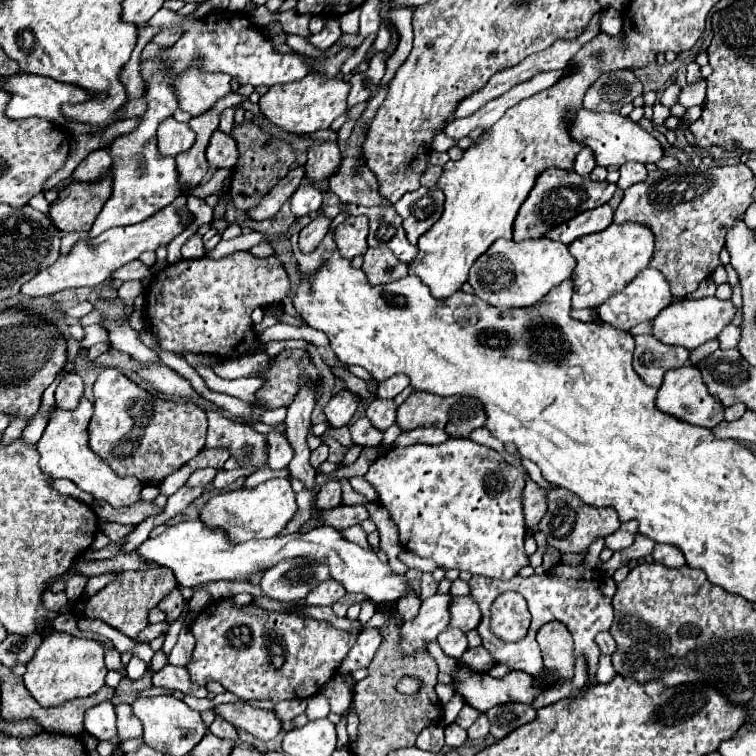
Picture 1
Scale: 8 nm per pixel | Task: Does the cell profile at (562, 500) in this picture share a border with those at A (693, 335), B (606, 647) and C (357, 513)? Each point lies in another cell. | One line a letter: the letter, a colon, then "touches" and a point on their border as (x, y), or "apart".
A: apart
B: apart
C: apart

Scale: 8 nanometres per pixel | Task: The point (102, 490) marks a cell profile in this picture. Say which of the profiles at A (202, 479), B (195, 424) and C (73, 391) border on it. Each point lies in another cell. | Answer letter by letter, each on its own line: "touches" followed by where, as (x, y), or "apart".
A: apart
B: touches (101, 458)
C: touches (70, 409)

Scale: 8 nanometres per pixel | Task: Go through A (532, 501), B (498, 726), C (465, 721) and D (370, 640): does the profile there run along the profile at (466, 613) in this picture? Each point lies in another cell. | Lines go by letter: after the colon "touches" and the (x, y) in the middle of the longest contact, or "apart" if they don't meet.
A: apart
B: apart
C: apart
D: apart

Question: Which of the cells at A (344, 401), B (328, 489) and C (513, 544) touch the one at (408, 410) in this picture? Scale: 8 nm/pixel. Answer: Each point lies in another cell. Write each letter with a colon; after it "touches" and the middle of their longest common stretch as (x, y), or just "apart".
A: apart
B: apart
C: touches (459, 437)

